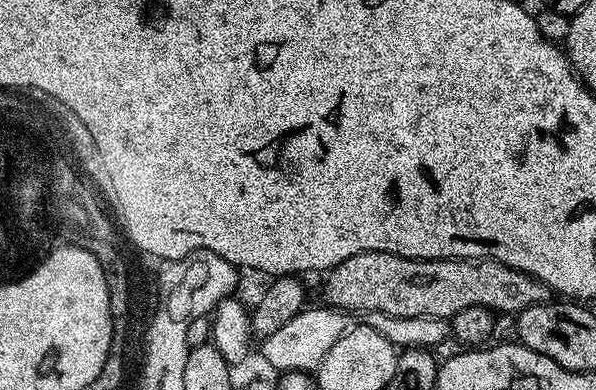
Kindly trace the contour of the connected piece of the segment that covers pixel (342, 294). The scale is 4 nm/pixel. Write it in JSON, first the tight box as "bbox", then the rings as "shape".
{"bbox":[325,251,552,321],"shape":[[[387,251],[356,253],[348,261],[340,261],[331,271],[325,272],[326,299],[329,306],[343,312],[379,311],[382,317],[440,317],[449,321],[460,309],[472,305],[487,307],[495,313],[517,313],[534,303],[545,303],[552,292],[546,284],[523,271],[512,269],[495,259],[409,259]]]}

